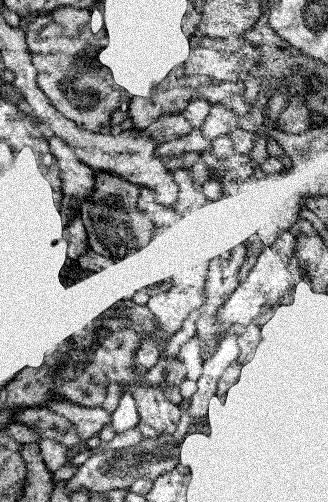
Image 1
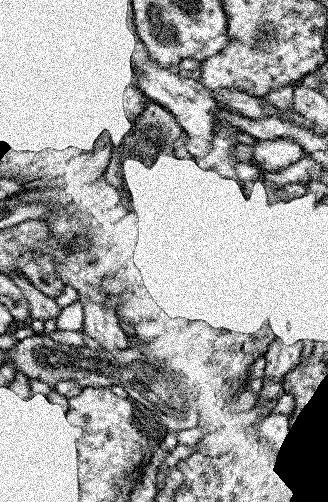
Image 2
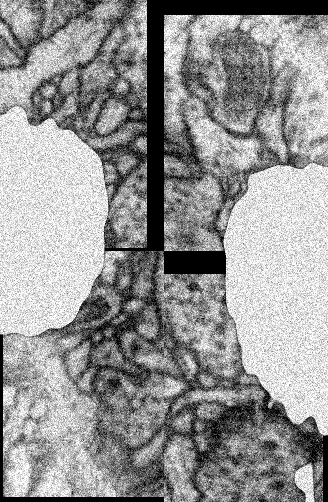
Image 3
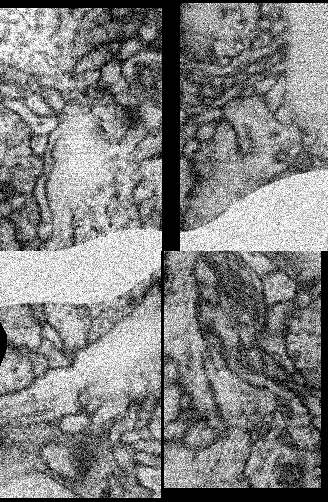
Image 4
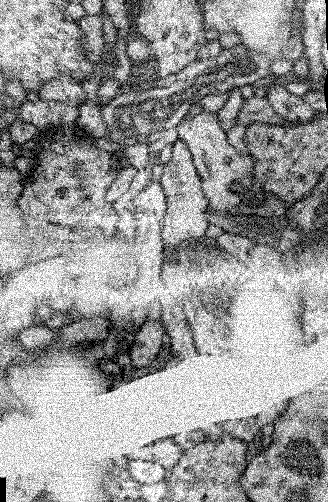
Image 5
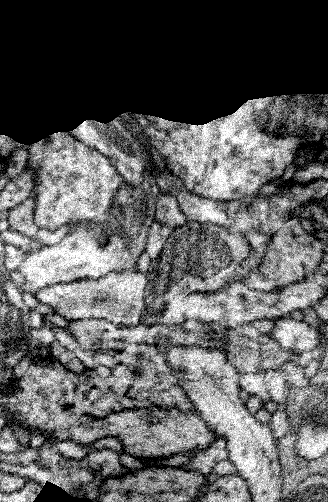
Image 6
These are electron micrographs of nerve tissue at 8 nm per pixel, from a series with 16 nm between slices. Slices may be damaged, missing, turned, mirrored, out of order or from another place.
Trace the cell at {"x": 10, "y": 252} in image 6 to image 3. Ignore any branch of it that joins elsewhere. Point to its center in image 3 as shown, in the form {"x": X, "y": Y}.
{"x": 70, "y": 342}

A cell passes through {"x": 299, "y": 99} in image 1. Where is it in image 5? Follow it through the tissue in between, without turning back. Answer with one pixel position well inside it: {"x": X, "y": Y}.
{"x": 35, "y": 337}

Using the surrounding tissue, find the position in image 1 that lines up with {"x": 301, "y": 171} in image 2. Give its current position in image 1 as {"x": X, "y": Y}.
{"x": 217, "y": 123}

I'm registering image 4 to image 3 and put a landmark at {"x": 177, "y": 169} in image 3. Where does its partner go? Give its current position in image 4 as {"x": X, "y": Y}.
{"x": 208, "y": 437}

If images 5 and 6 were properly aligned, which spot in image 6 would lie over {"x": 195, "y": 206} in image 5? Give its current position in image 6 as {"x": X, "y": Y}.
{"x": 112, "y": 286}

